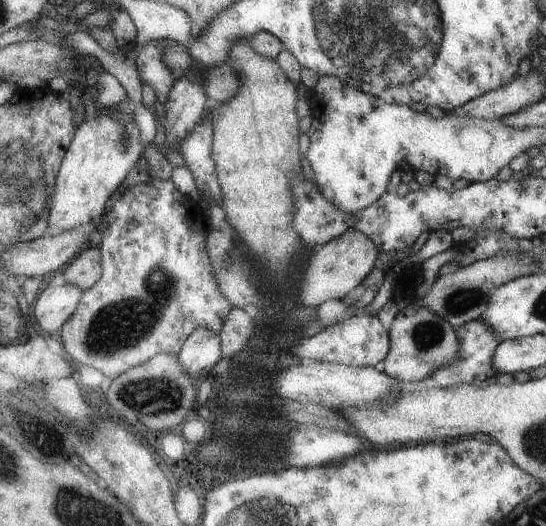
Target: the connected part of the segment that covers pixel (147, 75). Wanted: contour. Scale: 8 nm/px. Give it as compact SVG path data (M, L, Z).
M161 40L146 44L136 58L136 63L143 83L154 89L158 101L166 103L177 79L163 60L162 43L166 45L166 41Z

